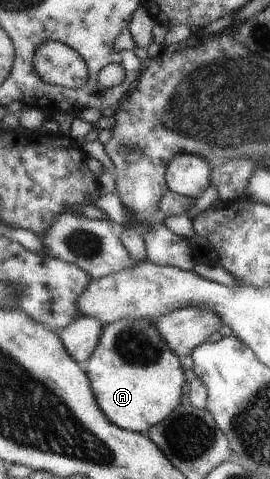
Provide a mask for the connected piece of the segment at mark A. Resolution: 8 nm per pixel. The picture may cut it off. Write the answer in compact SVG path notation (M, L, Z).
M121 318L106 325L101 332L99 344L83 366L99 408L115 426L123 430L146 434L180 405L183 384L186 381L184 369L177 354L169 348L155 328L153 318Z

